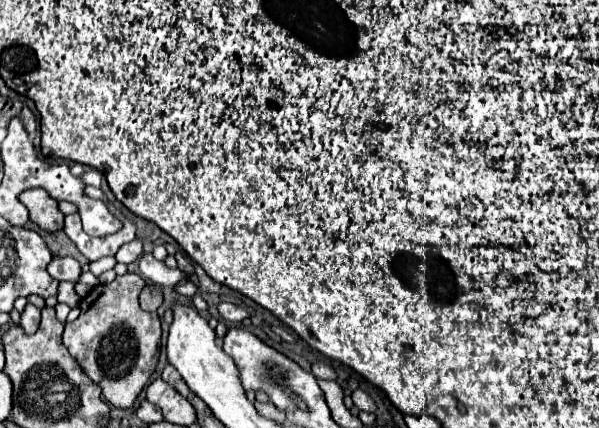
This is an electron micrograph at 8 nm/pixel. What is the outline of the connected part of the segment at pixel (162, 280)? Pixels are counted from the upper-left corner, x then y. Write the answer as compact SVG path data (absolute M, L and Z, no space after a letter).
M143 253L138 263L140 263L140 275L142 275L144 279L148 279L150 283L154 283L154 285L174 287L174 285L178 285L180 281L188 281L188 279L190 279L190 277L188 277L186 273L182 273L178 267L176 267L176 269L170 269L170 267L166 267L164 261L154 259L152 253Z

